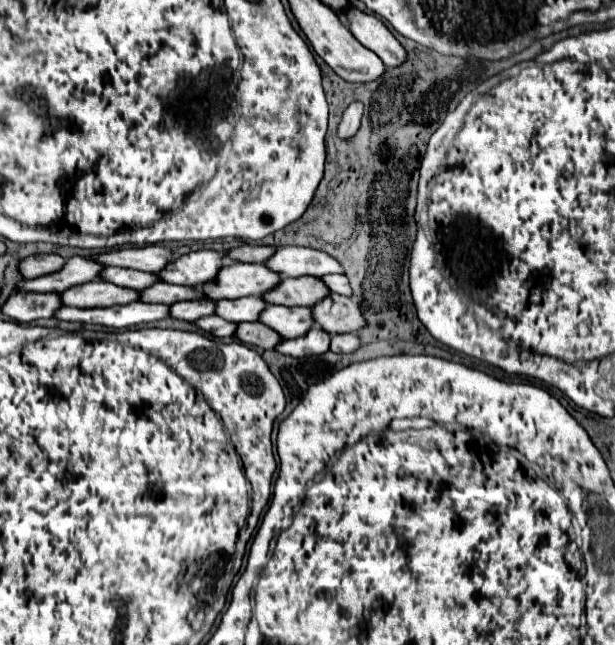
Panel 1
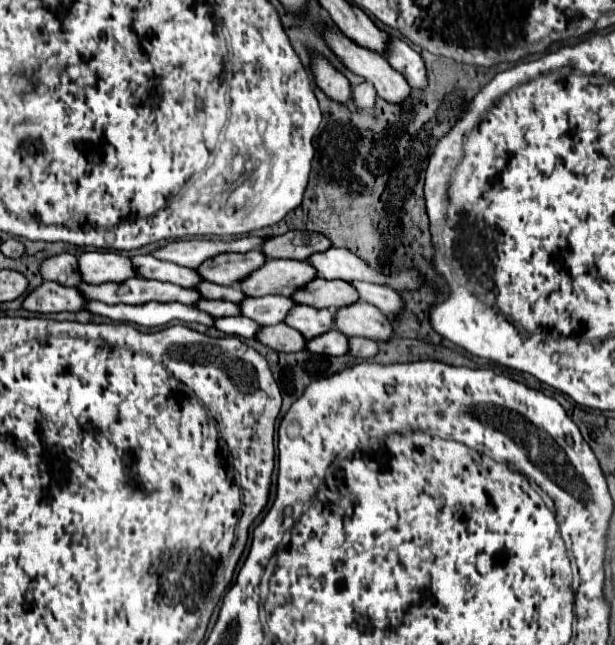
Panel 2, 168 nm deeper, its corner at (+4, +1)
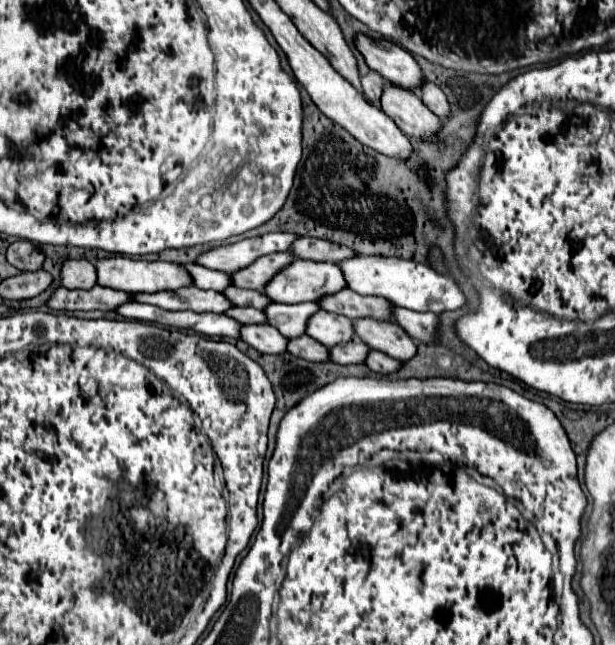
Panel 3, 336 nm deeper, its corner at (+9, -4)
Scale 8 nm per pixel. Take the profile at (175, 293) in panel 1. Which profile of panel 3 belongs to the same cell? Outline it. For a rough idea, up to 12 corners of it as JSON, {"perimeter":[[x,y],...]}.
{"perimeter":[[229,286],[221,294],[233,306],[263,310],[269,298],[259,290]]}

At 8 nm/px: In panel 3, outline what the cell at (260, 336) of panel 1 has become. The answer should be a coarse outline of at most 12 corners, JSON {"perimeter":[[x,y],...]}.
{"perimeter":[[311,336],[291,338],[289,354],[311,362],[329,360],[329,350]]}

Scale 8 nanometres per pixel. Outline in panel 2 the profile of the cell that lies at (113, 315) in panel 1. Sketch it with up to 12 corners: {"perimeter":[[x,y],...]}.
{"perimeter":[[146,303],[86,309],[112,321],[162,327],[172,321],[214,325],[214,317],[194,305]]}

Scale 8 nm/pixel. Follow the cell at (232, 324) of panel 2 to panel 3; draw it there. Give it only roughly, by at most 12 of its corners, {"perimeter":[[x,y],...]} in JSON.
{"perimeter":[[269,324],[241,326],[241,340],[265,354],[283,354],[287,338]]}

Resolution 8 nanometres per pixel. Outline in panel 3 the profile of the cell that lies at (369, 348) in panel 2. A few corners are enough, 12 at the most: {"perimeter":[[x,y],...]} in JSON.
{"perimeter":[[371,350],[365,358],[369,370],[391,374],[399,368],[399,360]]}

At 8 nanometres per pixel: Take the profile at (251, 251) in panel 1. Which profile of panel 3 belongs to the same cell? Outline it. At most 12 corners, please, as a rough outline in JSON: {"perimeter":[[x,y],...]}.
{"perimeter":[[297,238],[295,258],[339,262],[353,250],[321,238]]}

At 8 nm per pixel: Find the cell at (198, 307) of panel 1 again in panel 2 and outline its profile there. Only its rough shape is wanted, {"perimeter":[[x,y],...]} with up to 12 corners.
{"perimeter":[[202,299],[198,309],[212,317],[240,315],[240,305]]}

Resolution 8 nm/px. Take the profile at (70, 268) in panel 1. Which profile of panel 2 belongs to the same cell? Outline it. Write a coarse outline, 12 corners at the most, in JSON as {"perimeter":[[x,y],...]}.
{"perimeter":[[82,253],[86,283],[138,277],[132,259],[118,253]]}

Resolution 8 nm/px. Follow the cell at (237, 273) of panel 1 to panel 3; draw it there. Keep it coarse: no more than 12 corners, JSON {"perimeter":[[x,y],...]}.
{"perimeter":[[295,260],[261,290],[271,302],[315,302],[345,288],[333,262]]}

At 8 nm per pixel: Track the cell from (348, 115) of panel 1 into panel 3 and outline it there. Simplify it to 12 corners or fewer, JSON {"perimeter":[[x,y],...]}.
{"perimeter":[[377,72],[361,78],[363,94],[379,106],[383,80]]}

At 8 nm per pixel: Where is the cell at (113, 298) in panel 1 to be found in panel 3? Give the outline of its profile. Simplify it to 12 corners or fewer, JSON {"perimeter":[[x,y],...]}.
{"perimeter":[[215,290],[133,294],[163,310],[225,312],[231,302]]}

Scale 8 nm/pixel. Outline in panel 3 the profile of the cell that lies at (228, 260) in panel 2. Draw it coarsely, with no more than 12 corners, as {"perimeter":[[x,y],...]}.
{"perimeter":[[289,252],[261,256],[233,272],[233,286],[261,290],[283,266]]}

